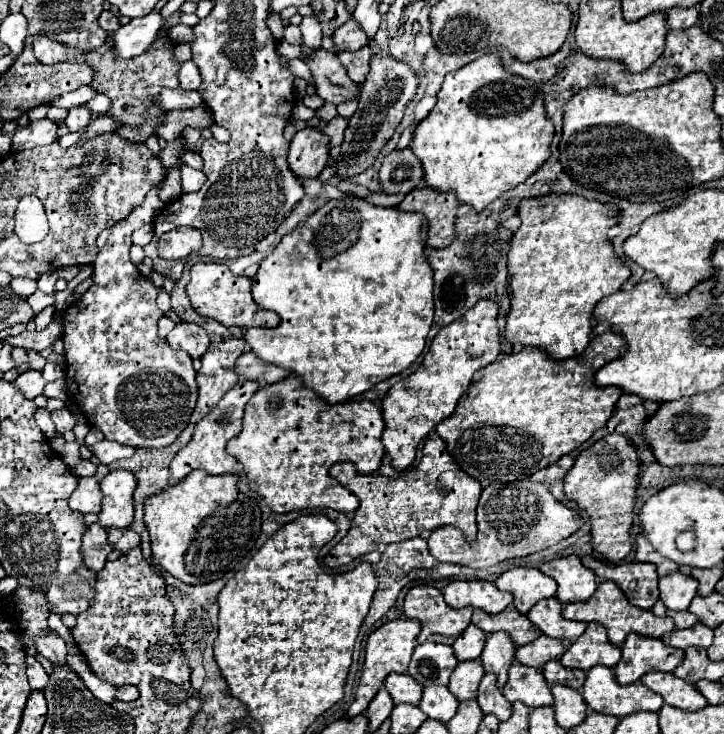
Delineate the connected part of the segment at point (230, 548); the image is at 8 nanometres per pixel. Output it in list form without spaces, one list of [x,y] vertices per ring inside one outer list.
[[[200,470],[188,474],[180,484],[150,496],[144,502],[144,524],[152,542],[152,564],[166,570],[184,584],[206,584],[222,578],[234,570],[240,560],[248,556],[260,534],[260,508],[256,500],[244,496],[238,486],[236,474],[210,476]]]

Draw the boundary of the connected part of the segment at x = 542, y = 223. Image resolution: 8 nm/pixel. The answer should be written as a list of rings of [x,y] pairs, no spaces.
[[[550,194],[548,200],[544,200],[540,206],[536,206],[534,200],[520,202],[518,218],[522,220],[522,224],[510,238],[508,250],[508,282],[512,292],[504,338],[512,346],[520,344],[540,348],[554,360],[578,356],[590,342],[592,308],[604,296],[620,290],[630,276],[630,270],[612,252],[612,244],[606,236],[606,230],[618,222],[618,210],[580,196]]]

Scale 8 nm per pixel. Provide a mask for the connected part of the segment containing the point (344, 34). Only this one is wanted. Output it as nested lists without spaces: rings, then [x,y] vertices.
[[[348,20],[346,24],[342,24],[334,32],[332,40],[334,40],[334,46],[336,46],[336,54],[346,52],[346,50],[358,50],[358,48],[370,44],[370,38],[352,20]]]

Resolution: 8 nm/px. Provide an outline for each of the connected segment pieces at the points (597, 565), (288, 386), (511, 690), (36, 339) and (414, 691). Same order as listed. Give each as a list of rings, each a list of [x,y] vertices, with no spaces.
[[[582,558],[582,564],[590,568],[600,580],[612,580],[620,586],[632,606],[650,610],[658,600],[658,574],[656,566],[642,562],[606,564],[596,558]]]
[[[288,376],[282,382],[260,388],[246,404],[242,432],[226,444],[226,452],[234,456],[250,480],[254,492],[258,492],[272,512],[292,512],[310,508],[332,508],[344,514],[352,514],[358,508],[358,498],[328,476],[328,470],[336,462],[352,462],[360,474],[372,474],[380,468],[384,446],[382,432],[384,420],[380,408],[368,400],[352,400],[344,404],[326,404],[318,394],[302,386],[298,376]]]
[[[514,662],[508,672],[508,682],[502,688],[504,698],[512,702],[522,702],[530,708],[542,708],[552,704],[550,686],[544,682],[544,676],[540,670],[532,670],[528,666],[522,666]]]
[[[44,328],[44,330],[36,330],[36,332],[22,332],[18,336],[8,336],[4,342],[10,344],[10,346],[20,346],[20,348],[26,348],[26,350],[44,350],[48,348],[52,342],[54,342],[54,334],[50,334],[50,328]]]
[[[392,672],[386,676],[384,680],[384,686],[386,690],[390,692],[394,704],[418,704],[420,698],[422,698],[422,686],[410,676],[410,674],[398,674],[398,672]]]

